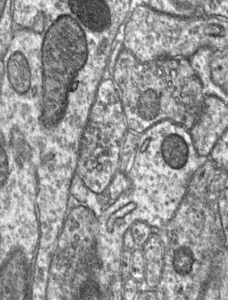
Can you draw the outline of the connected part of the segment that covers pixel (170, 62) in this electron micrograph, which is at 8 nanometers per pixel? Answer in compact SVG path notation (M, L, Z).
M123 48L116 59L112 80L121 99L127 128L138 135L165 119L190 130L202 111L205 96L189 58L170 57L139 62Z

